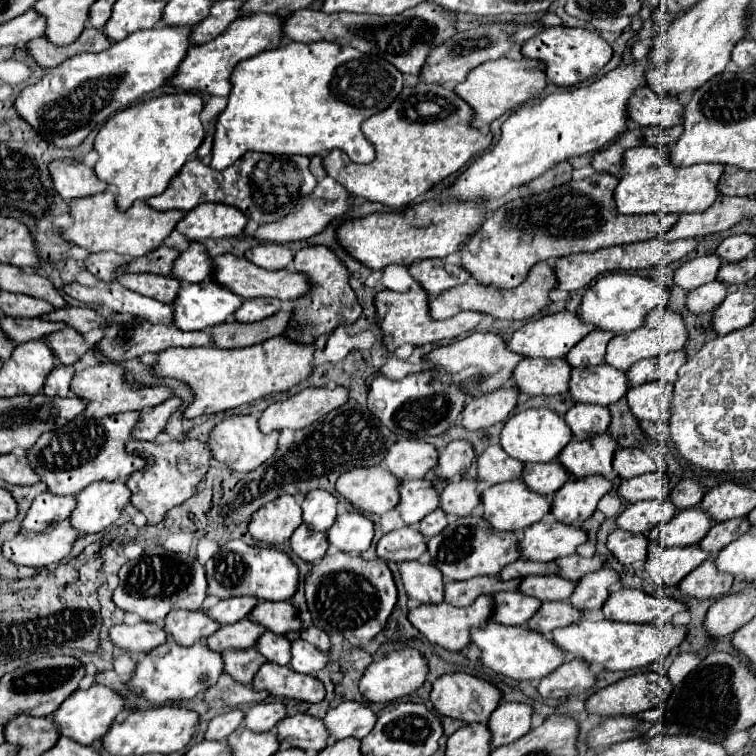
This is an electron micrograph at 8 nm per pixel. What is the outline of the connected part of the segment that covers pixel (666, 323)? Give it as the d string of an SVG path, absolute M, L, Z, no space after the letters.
M651 311L645 317L645 323L635 329L631 335L615 335L609 345L607 345L607 353L605 353L605 363L609 363L611 367L619 369L619 371L627 371L627 367L631 367L633 363L641 361L641 359L653 359L657 355L667 355L671 351L679 351L685 345L687 339L687 329L685 323L681 319L681 315L677 315L675 311Z

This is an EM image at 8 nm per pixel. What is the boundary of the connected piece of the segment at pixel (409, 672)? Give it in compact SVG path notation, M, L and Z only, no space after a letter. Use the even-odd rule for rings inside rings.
M403 649L389 653L379 661L373 661L359 681L359 691L367 703L391 703L419 689L425 683L425 679L427 679L427 661L417 651Z

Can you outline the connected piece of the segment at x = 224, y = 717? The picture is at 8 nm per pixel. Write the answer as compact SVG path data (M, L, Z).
M233 709L233 711L227 711L227 713L213 717L207 725L205 739L223 741L227 735L231 735L241 725L241 719L243 719L243 711L239 711L239 709Z

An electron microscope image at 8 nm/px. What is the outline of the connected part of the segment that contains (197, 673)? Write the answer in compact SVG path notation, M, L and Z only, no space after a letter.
M203 641L191 647L179 647L175 643L163 643L153 651L147 651L139 657L137 667L131 679L125 683L135 695L145 697L153 705L165 705L173 701L193 699L195 695L203 693L211 685L217 683L217 677L223 673L223 659L221 653L209 651Z

